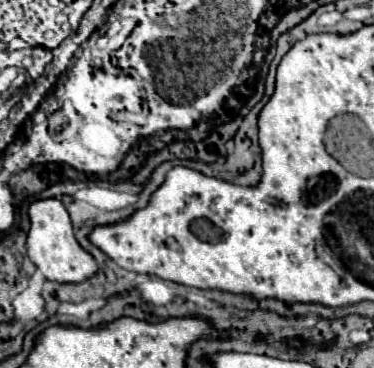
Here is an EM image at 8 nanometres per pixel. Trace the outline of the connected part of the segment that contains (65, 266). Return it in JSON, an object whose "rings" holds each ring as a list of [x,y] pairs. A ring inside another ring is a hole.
{"rings":[[[59,199],[35,201],[29,207],[31,229],[27,235],[27,253],[37,269],[45,275],[45,279],[55,283],[79,283],[95,277],[97,261],[79,245],[73,235],[73,225],[67,209]]]}

